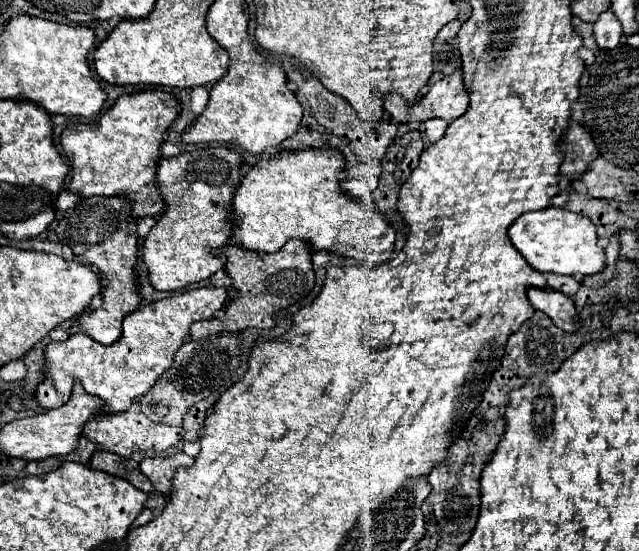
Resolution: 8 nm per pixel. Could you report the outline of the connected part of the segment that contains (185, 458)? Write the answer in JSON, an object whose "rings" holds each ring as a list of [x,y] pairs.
{"rings":[[[176,452],[172,456],[156,456],[156,458],[144,458],[140,462],[140,470],[144,476],[150,478],[152,486],[162,492],[164,496],[170,494],[172,490],[172,480],[174,480],[174,474],[176,474],[176,468],[178,466],[192,466],[194,464],[194,458],[190,458],[188,454],[184,452]]]}

